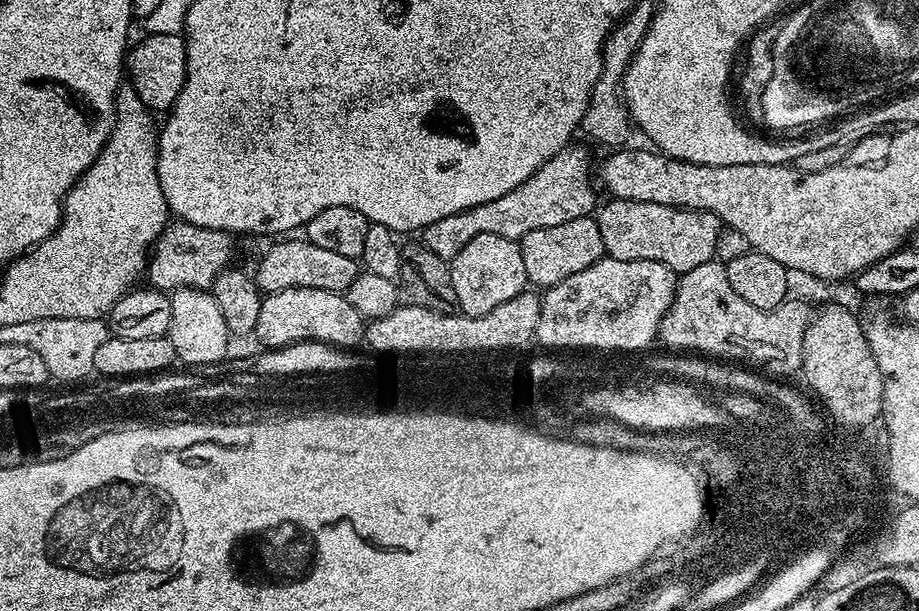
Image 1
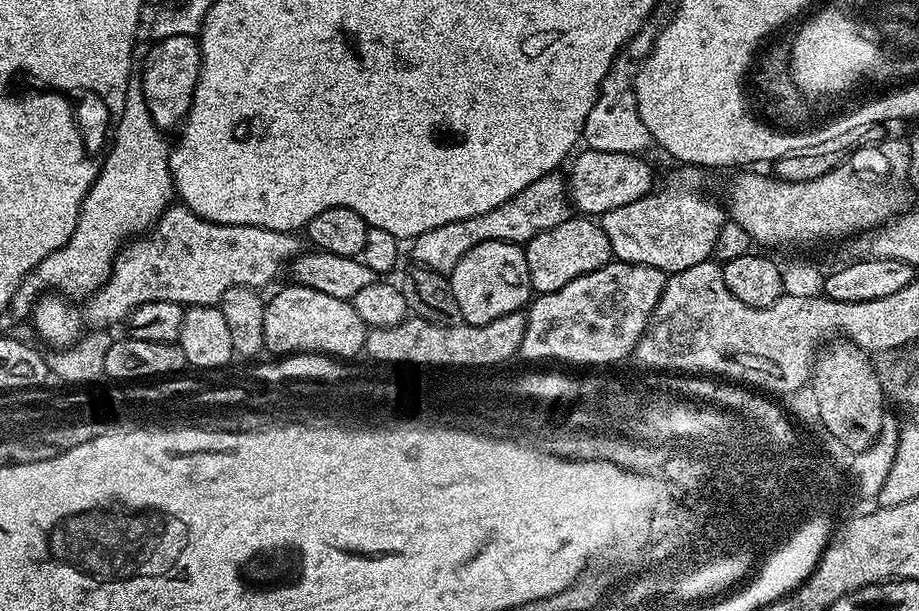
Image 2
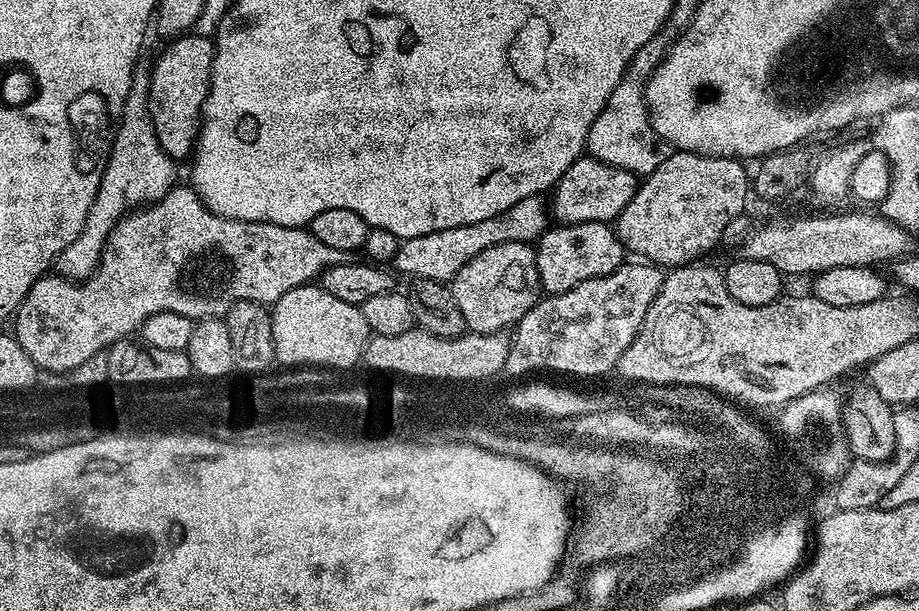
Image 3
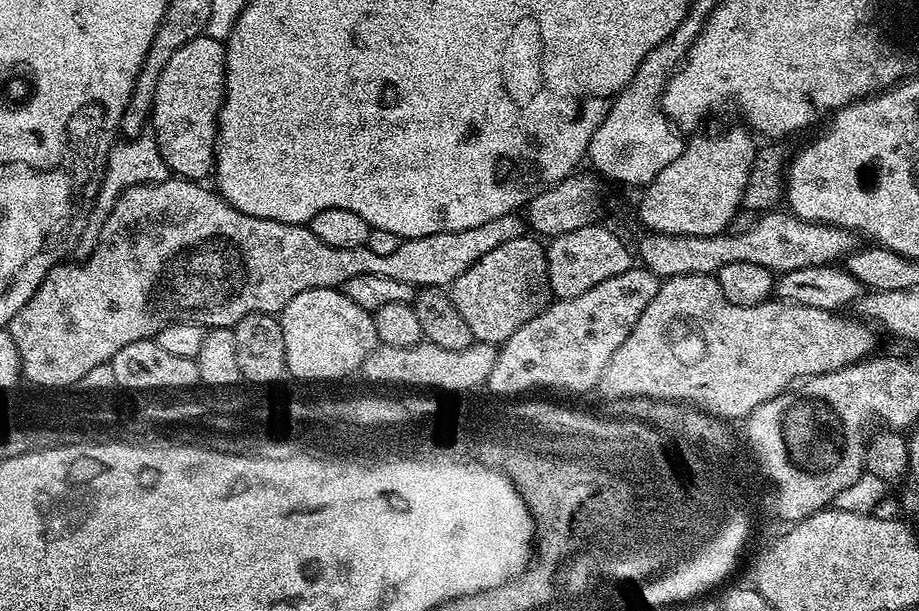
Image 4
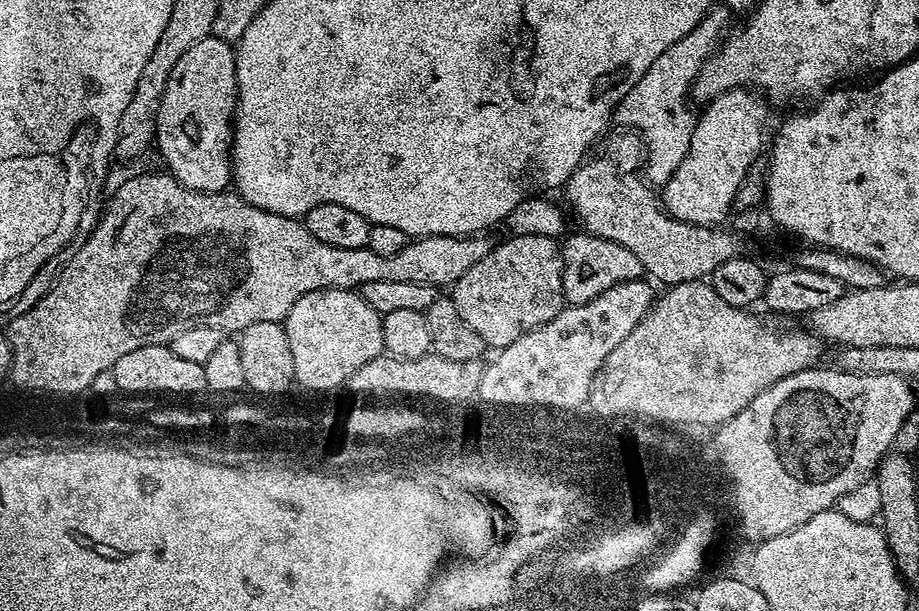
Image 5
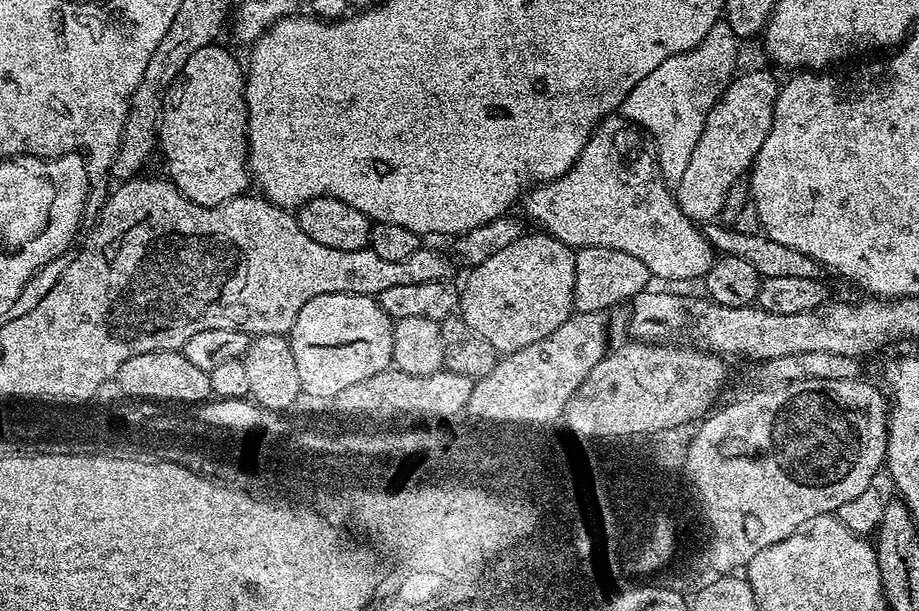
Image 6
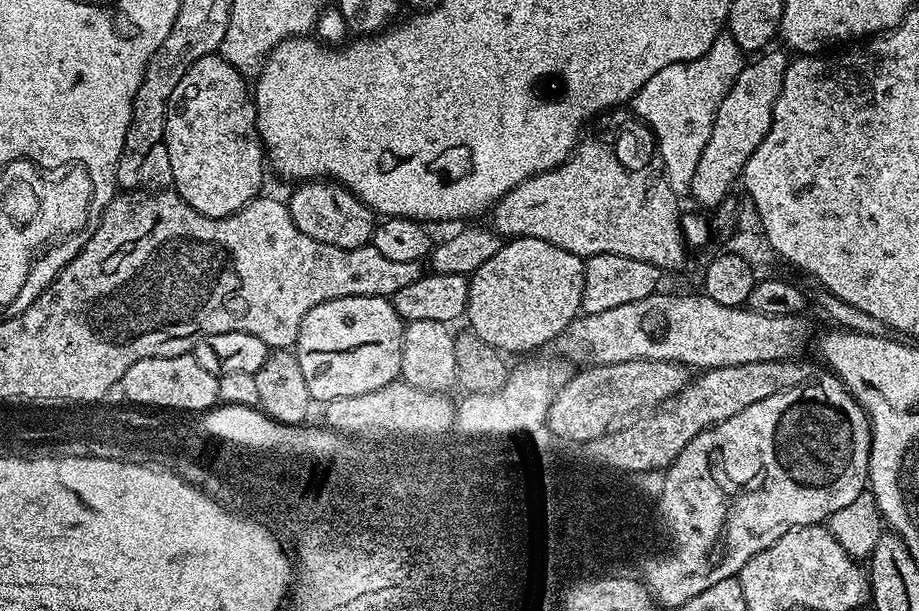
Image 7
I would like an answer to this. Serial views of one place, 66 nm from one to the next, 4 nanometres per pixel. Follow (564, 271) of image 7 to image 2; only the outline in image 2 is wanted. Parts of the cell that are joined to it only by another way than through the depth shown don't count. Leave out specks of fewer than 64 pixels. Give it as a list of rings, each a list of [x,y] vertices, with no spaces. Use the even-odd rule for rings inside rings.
[[[482,242],[462,254],[458,266],[448,276],[458,302],[463,323],[482,326],[502,318],[502,314],[521,311],[533,299],[530,266],[526,266],[523,247],[510,242]]]

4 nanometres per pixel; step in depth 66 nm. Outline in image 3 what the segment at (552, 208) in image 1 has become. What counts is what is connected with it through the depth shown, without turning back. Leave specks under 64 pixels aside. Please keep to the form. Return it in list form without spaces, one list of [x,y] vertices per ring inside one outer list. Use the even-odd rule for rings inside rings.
[[[540,196],[522,198],[522,202],[514,202],[510,210],[498,214],[494,218],[486,218],[486,222],[474,222],[470,226],[454,226],[446,230],[434,230],[434,234],[418,234],[418,238],[400,241],[400,249],[394,261],[394,268],[401,277],[418,280],[439,280],[450,282],[482,250],[490,250],[490,246],[498,246],[506,242],[522,242],[532,244],[549,227],[550,208],[543,204]]]

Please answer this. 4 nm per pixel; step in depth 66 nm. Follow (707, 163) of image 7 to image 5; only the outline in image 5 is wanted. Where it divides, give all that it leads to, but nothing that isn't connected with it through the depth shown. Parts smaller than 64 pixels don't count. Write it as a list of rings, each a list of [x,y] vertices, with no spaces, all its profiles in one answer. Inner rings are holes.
[[[731,88],[703,105],[704,113],[701,116],[699,113],[692,125],[686,158],[682,158],[678,170],[662,185],[665,212],[676,220],[703,228],[723,225],[729,219],[738,186],[750,166],[762,156],[765,101],[759,98],[755,91],[747,88]]]

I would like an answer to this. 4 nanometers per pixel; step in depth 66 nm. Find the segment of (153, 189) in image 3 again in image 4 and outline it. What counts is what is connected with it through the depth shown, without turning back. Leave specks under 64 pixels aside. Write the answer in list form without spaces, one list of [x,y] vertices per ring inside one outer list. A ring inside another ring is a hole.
[[[145,134],[121,139],[112,145],[108,161],[104,167],[104,177],[100,180],[100,193],[96,196],[96,202],[92,205],[92,212],[88,215],[88,224],[80,236],[80,242],[76,245],[74,252],[77,257],[83,258],[90,255],[98,242],[98,234],[110,214],[114,210],[116,199],[130,186],[139,184],[157,184],[169,179],[170,173],[162,154],[156,145],[155,135]]]

